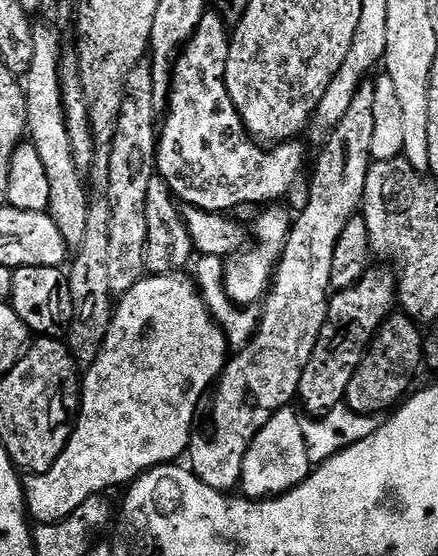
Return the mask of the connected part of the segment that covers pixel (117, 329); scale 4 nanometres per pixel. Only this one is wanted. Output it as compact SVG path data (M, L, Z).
M176 272L173 274L156 274L154 276L144 276L136 286L129 288L129 292L122 295L118 299L117 305L114 307L111 327L108 335L105 336L104 346L97 356L96 363L82 375L81 378L81 405L75 423L75 429L71 431L71 438L67 442L65 452L61 452L61 456L57 456L57 464L53 464L53 468L49 468L49 472L44 474L36 474L23 478L23 495L27 501L27 513L36 523L48 526L54 522L65 520L65 516L69 516L77 508L81 508L81 504L85 504L85 500L102 495L106 486L126 487L135 481L140 474L152 470L155 466L165 466L179 460L179 457L188 453L193 431L191 425L195 422L195 409L199 406L199 401L203 398L203 393L210 391L216 385L217 379L223 372L224 366L229 361L229 345L227 335L223 333L222 327L218 325L212 318L206 302L200 294L199 287L196 285L194 277L188 276L186 273Z

